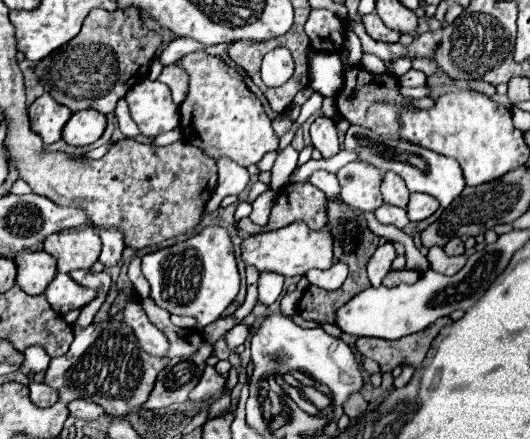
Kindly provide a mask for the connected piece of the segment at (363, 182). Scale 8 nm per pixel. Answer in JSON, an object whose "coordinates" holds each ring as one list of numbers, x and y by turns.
{"coordinates":[[349,162,337,172,341,184,341,198,361,212,375,212,383,204,379,184,381,172,365,162]]}

